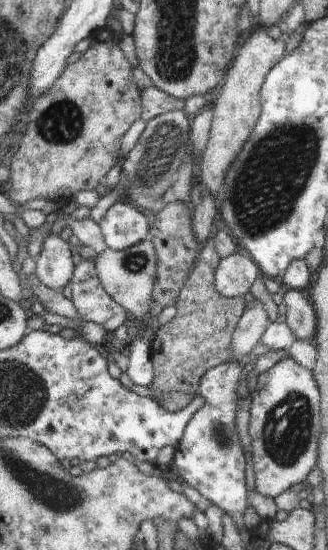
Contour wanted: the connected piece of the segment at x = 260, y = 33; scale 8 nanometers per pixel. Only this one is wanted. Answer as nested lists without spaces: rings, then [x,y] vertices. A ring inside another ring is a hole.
[[[259,25],[246,33],[235,48],[235,57],[226,69],[224,81],[210,103],[212,124],[205,152],[203,152],[203,157],[199,162],[201,165],[201,182],[209,189],[211,197],[214,199],[219,193],[219,188],[223,186],[225,172],[233,164],[233,160],[239,154],[239,150],[243,148],[243,144],[249,140],[249,134],[253,134],[253,126],[257,124],[257,118],[262,112],[259,90],[261,90],[269,70],[285,54],[285,45],[279,39],[273,40],[267,29]]]

